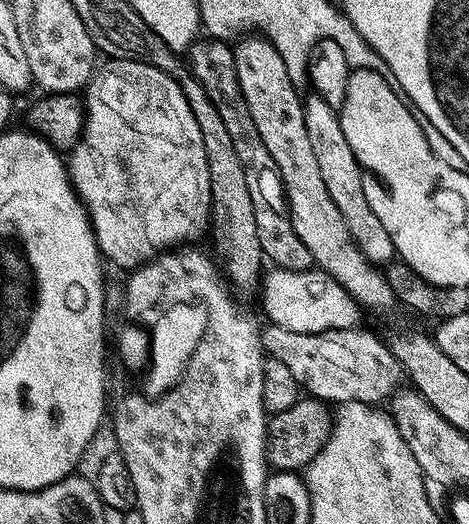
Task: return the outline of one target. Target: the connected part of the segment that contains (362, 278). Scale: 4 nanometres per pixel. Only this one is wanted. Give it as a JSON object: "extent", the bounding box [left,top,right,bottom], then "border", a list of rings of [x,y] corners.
{"extent":[234,36,396,311],"border":[[[263,36],[241,38],[244,39],[234,46],[238,84],[254,128],[277,165],[277,172],[284,184],[288,216],[298,240],[306,244],[313,263],[338,280],[338,284],[354,299],[357,306],[365,311],[395,307],[396,294],[390,288],[387,277],[356,246],[344,217],[339,214],[334,200],[330,200],[330,192],[326,192],[326,184],[322,184],[318,160],[314,160],[314,148],[306,132],[302,94],[290,80],[290,72],[286,72],[286,64],[282,64],[278,48],[274,48],[274,44]]]}

